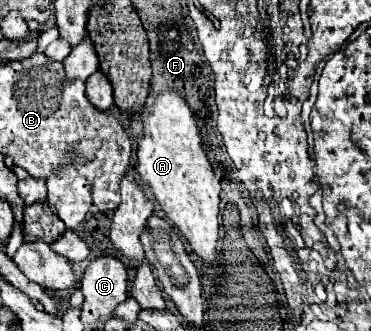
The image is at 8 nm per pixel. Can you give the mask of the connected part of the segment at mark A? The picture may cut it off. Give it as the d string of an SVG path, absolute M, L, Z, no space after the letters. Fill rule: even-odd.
M162 91L144 115L144 137L138 143L138 175L154 193L164 217L186 237L190 249L202 263L212 267L218 259L220 243L220 183L202 149L194 115L174 91Z

